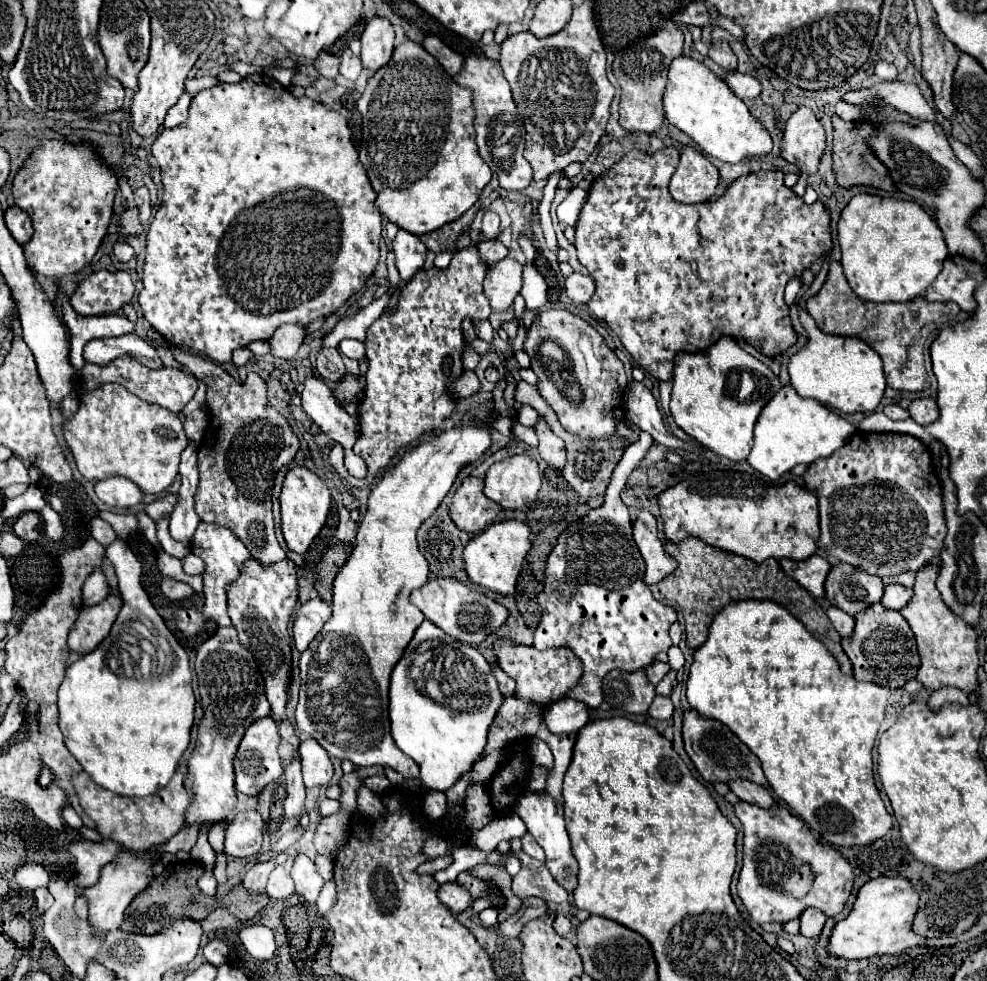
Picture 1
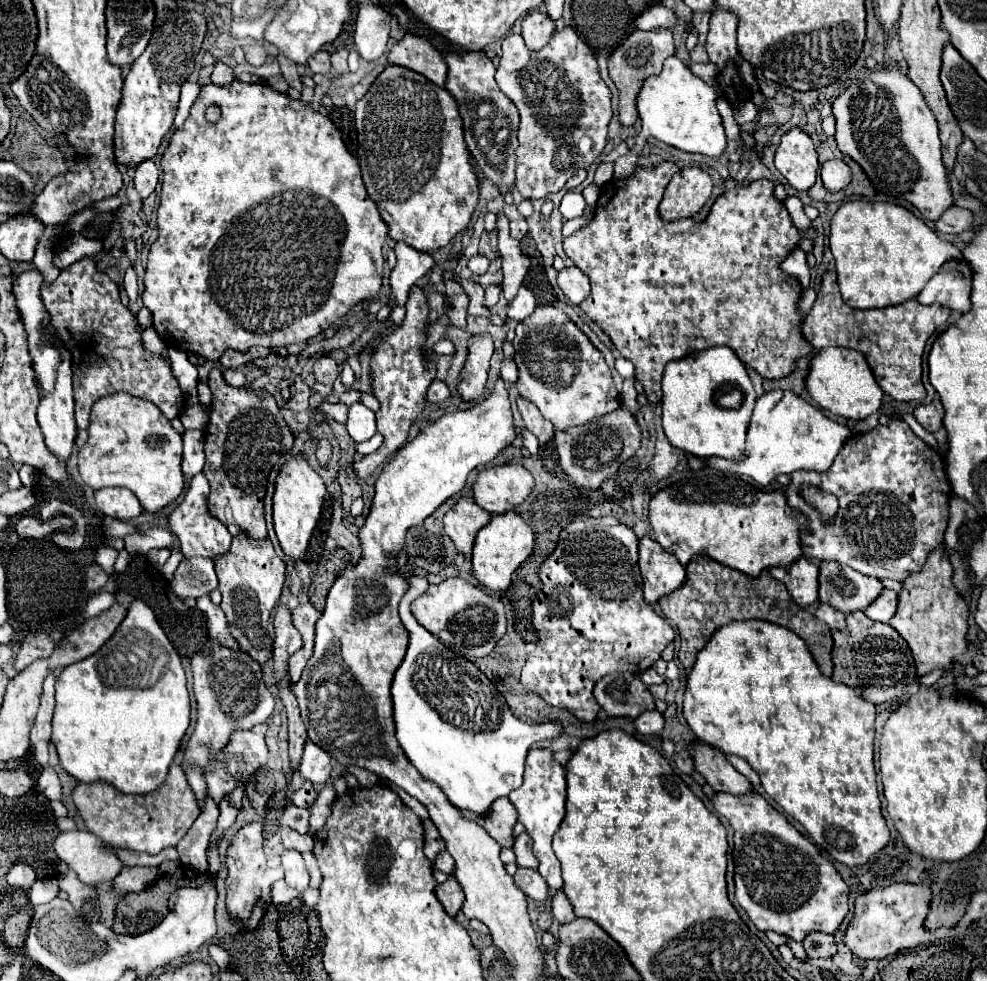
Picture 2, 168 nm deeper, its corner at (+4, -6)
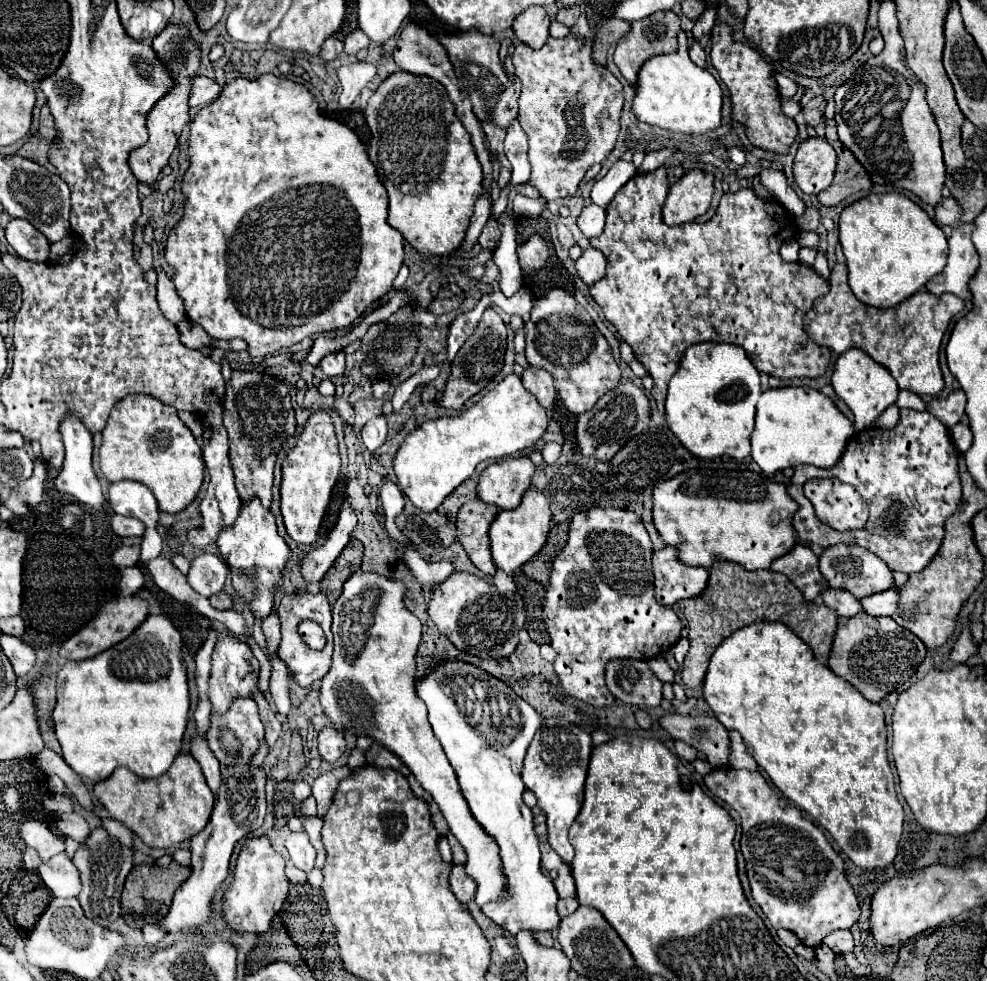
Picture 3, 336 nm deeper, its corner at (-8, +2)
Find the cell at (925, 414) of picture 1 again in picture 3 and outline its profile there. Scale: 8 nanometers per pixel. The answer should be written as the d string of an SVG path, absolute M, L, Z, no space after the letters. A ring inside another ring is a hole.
M954 390L948 398L932 398L928 402L928 412L936 416L946 428L958 424L964 416L966 394L964 390Z

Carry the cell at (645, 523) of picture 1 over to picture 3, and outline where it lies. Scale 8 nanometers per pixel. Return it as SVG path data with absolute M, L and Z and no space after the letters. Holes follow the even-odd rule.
M662 548L660 552L654 552L652 564L656 600L660 604L672 606L678 600L700 596L700 590L704 590L708 584L708 570L678 562L676 548Z

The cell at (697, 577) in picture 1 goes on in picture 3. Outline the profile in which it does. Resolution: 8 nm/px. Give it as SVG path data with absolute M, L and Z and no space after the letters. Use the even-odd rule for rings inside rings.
M716 562L714 568L708 570L710 580L706 590L688 600L680 600L678 606L688 622L688 640L690 652L682 666L682 682L686 688L702 686L704 676L708 672L708 662L718 644L728 638L734 630L744 628L754 622L782 622L796 636L800 636L814 652L814 658L820 664L826 664L830 646L834 640L834 632L838 626L838 614L824 604L814 604L804 600L800 590L784 576L772 570L756 570L750 572L740 564L734 562Z

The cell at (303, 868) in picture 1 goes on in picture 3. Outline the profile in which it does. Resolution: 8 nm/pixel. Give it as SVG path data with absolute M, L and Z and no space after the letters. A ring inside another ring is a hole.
M292 832L290 838L286 840L286 848L290 852L290 860L302 868L302 870L312 870L314 868L314 858L316 858L316 850L308 840L308 834L302 832Z

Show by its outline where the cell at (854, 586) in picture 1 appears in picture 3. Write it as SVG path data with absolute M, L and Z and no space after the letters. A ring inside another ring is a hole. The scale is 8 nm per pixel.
M836 544L832 548L826 548L818 558L818 568L832 588L844 588L858 600L872 596L876 592L894 588L892 570L866 548L858 548L858 546L850 546L850 544Z

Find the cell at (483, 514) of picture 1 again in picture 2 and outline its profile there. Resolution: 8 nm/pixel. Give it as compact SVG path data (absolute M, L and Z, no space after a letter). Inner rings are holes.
M460 498L444 516L444 530L456 544L458 552L470 560L472 544L480 528L490 522L490 512L478 508L474 498Z

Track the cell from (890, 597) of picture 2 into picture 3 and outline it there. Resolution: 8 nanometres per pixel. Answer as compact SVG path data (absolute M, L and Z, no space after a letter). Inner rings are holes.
M896 588L884 590L860 600L860 604L862 610L870 616L892 616L892 612L898 608L898 592Z

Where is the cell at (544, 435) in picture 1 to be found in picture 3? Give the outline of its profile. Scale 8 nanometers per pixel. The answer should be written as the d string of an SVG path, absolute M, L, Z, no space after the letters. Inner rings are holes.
M526 366L522 372L522 382L524 386L538 398L538 402L552 412L554 402L556 402L556 388L554 388L554 380L548 372L544 372L544 368L536 368L536 366Z

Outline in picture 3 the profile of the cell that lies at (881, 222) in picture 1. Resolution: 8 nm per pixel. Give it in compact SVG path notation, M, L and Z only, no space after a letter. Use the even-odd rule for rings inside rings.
M870 194L840 214L840 244L848 266L848 284L854 296L866 306L892 308L916 294L936 276L948 254L944 232L910 198L890 194Z

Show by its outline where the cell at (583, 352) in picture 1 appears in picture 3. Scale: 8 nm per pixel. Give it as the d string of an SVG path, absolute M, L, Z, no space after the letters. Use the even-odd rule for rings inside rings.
M554 288L546 296L542 296L540 300L534 302L532 318L526 322L526 360L528 360L528 364L544 368L554 376L558 396L562 398L564 406L572 414L588 412L602 394L606 394L608 390L612 390L620 384L620 368L612 358L608 340L594 326L590 314L584 310L584 306L580 306L576 302L576 298L562 288Z

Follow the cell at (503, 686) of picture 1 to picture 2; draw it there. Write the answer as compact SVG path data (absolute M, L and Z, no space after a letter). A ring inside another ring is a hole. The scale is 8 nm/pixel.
M584 518L568 524L560 534L556 550L540 566L540 582L544 584L542 590L530 586L530 608L524 610L524 620L530 620L538 642L528 654L522 684L542 696L550 706L566 708L576 718L592 722L600 712L600 706L592 696L596 680L614 670L648 670L660 658L660 652L668 642L672 642L674 628L646 604L638 568L638 538L632 528L616 518Z

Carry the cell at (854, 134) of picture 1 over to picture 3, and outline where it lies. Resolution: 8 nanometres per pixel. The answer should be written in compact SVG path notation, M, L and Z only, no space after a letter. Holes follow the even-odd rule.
M826 120L824 138L836 150L838 166L836 166L836 174L834 174L834 180L832 180L830 188L816 196L818 204L820 206L836 206L844 198L848 198L850 194L856 194L860 190L870 190L872 182L870 182L866 170L860 166L860 162L856 162L854 154L848 148L844 148L844 144L838 140L834 120Z

